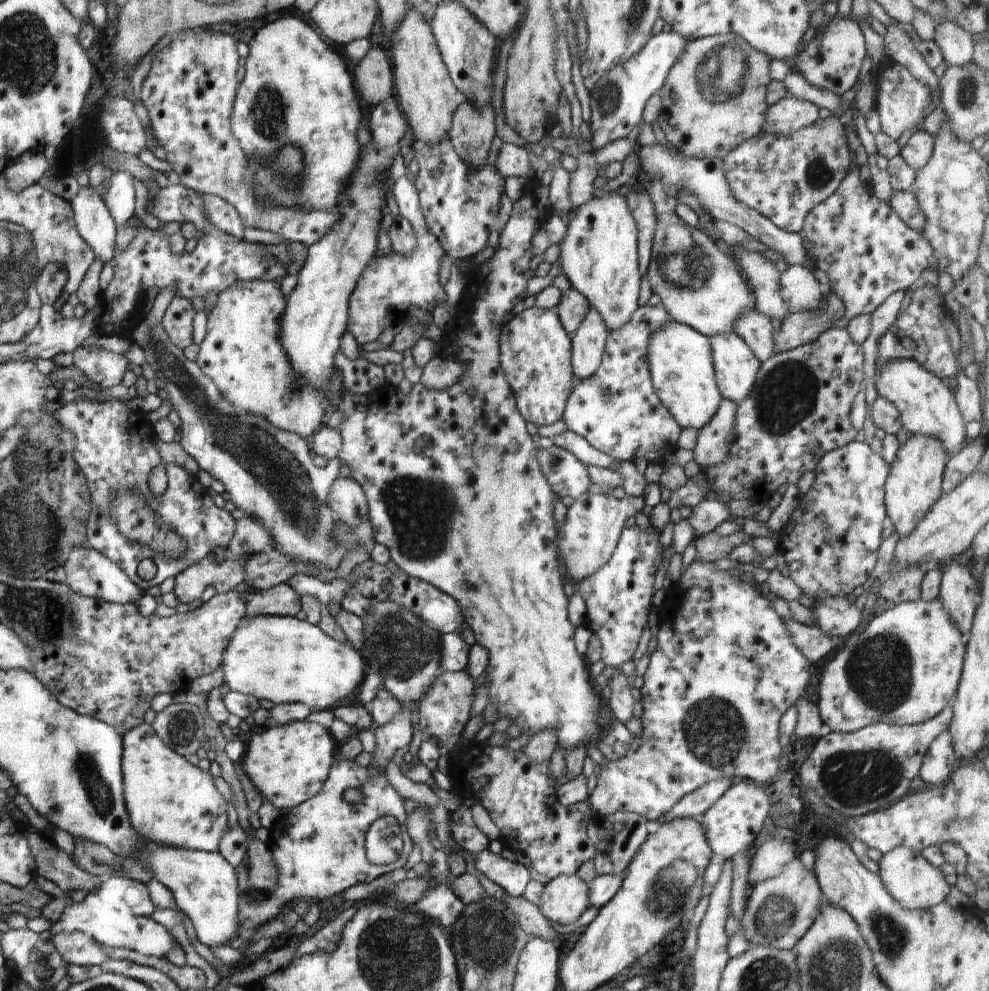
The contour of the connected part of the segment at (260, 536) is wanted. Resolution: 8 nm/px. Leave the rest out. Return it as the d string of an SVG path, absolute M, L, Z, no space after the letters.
M247 514L236 522L234 536L230 538L227 549L229 554L245 559L250 555L272 548L272 542L274 540L270 532L258 520L254 520L254 516Z

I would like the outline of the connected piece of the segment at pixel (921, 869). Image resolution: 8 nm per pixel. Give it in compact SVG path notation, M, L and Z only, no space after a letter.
M897 846L882 854L878 868L878 876L882 878L890 896L906 910L928 910L944 901L950 892L942 870L928 864L921 851L910 850L907 846Z

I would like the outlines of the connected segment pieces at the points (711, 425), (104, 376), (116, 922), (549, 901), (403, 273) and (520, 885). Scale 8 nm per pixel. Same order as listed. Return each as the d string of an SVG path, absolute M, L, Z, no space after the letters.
M722 398L718 410L714 412L712 420L706 422L698 430L696 446L693 450L693 459L702 468L716 466L728 458L728 448L734 440L734 424L736 424L737 404Z
M81 346L76 349L74 364L86 378L100 384L102 390L118 386L128 370L128 360L124 355L98 346Z
M88 893L82 902L73 902L67 906L62 912L62 916L58 918L58 922L62 926L62 930L90 934L101 945L136 950L140 954L156 956L156 958L166 957L168 950L172 950L174 944L177 944L176 940L168 934L168 930L164 926L160 926L158 922L154 922L150 916L134 918L127 911L102 902L94 893Z
M559 875L544 884L538 910L551 923L574 924L588 910L588 888L585 880L572 876Z
M408 175L395 180L390 188L398 205L399 214L410 221L415 232L416 248L410 256L402 256L392 251L388 256L374 255L368 261L368 266L349 298L347 330L350 334L354 334L360 347L378 340L378 336L385 333L386 328L401 321L406 322L409 319L410 308L420 308L431 313L443 299L443 286L440 285L438 272L440 262L444 258L444 250L426 224L426 218L420 208L418 191Z
M488 849L472 856L466 852L460 852L466 857L466 860L471 859L475 863L476 869L486 878L498 884L508 897L523 896L526 885L531 879L528 867L496 855Z

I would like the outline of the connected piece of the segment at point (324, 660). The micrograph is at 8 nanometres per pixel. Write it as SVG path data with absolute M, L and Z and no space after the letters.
M260 615L241 623L228 640L222 654L224 684L229 690L255 696L258 700L270 700L274 704L304 703L312 710L332 710L338 700L355 694L364 682L368 667L359 651L348 642L338 642L322 632L318 625L299 620L297 617Z

